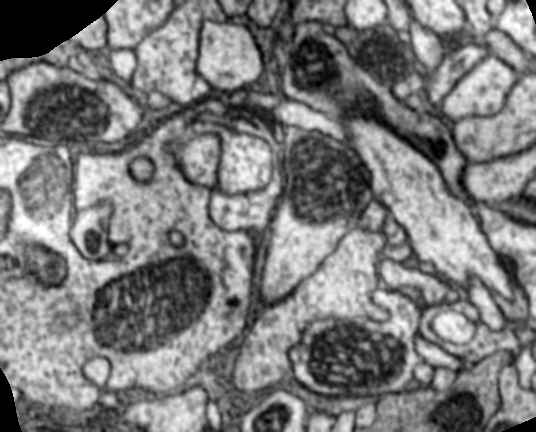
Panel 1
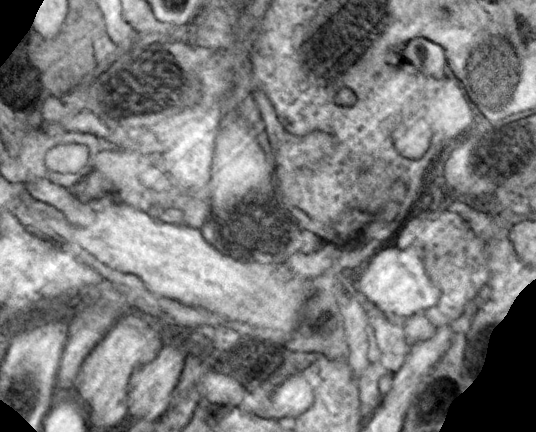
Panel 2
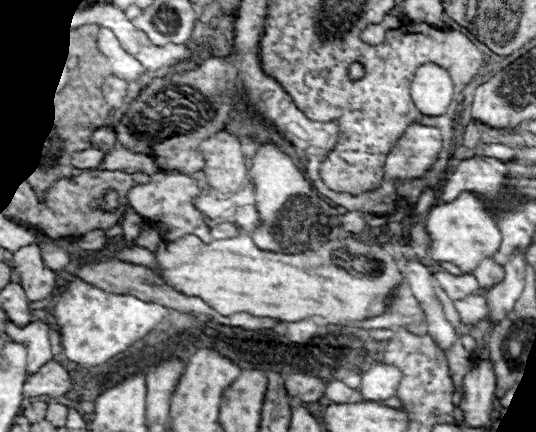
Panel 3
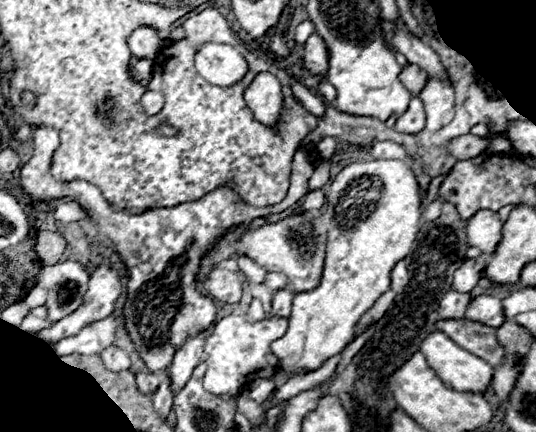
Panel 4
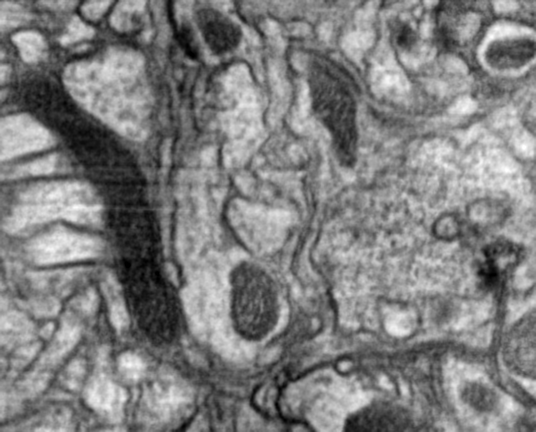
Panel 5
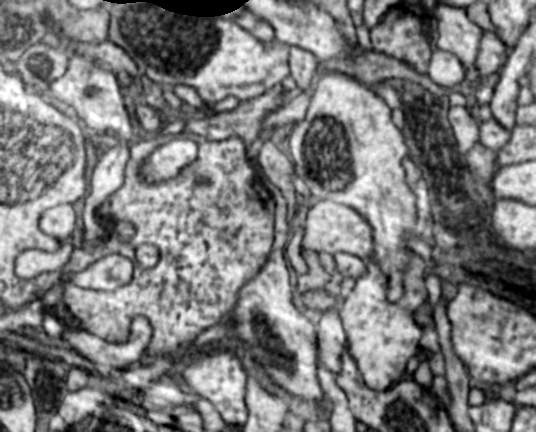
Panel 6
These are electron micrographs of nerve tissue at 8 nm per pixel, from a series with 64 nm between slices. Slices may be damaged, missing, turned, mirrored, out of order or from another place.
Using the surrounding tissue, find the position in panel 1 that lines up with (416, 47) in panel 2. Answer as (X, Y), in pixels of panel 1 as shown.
(94, 252)

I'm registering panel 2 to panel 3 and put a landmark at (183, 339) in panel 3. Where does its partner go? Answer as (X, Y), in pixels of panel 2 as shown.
(109, 311)

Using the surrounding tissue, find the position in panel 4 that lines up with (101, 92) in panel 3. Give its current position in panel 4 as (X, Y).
(106, 375)

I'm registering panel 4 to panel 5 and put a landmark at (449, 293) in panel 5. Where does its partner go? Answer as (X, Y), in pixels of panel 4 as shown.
(203, 78)

